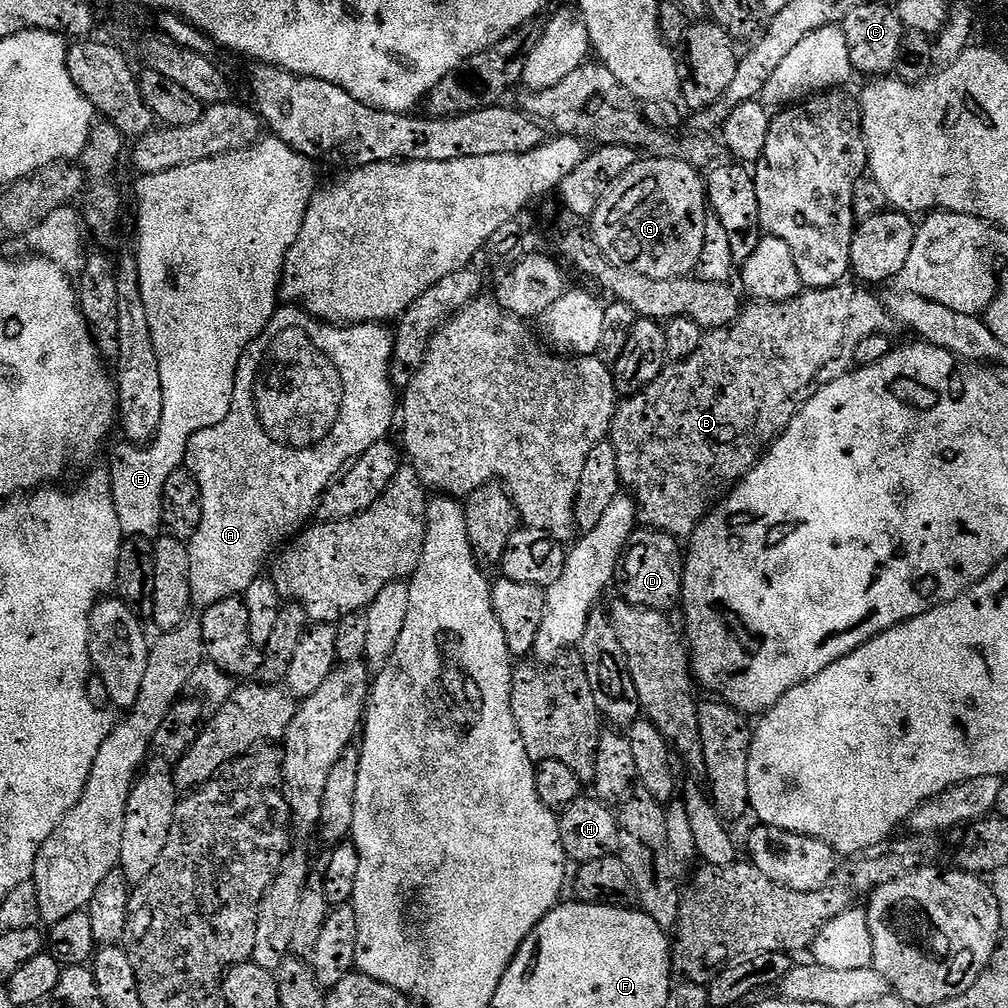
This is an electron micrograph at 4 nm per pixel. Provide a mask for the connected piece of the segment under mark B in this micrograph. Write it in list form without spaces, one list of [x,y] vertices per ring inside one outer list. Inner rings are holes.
[[[845,282],[835,284],[833,288],[813,288],[801,291],[800,295],[794,299],[781,304],[749,303],[749,308],[747,305],[733,324],[728,325],[726,328],[709,331],[703,337],[694,354],[690,354],[685,360],[669,363],[658,378],[651,380],[640,392],[635,392],[633,396],[627,397],[617,407],[616,417],[612,419],[610,442],[618,454],[620,483],[631,493],[638,505],[639,523],[657,532],[668,532],[671,536],[677,538],[691,537],[696,530],[696,525],[728,495],[731,489],[739,484],[741,478],[755,466],[767,448],[783,434],[788,423],[794,418],[794,414],[800,411],[800,407],[811,396],[818,394],[818,390],[822,390],[822,386],[826,386],[830,382],[842,378],[846,373],[853,371],[856,364],[854,350],[858,350],[858,345],[865,338],[870,338],[870,334],[892,336],[895,333],[894,330],[897,331],[898,325],[892,319],[888,309],[884,307],[883,299],[879,295],[876,297],[872,292],[875,291],[869,290],[859,283]]]

